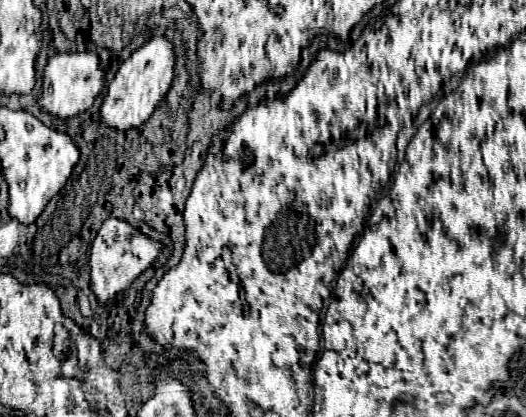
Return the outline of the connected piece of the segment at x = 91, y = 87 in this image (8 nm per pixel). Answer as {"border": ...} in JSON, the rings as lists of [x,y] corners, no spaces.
{"border":[[[83,52],[83,54],[53,54],[45,68],[43,68],[43,86],[39,92],[39,108],[51,116],[57,118],[73,118],[81,112],[85,112],[91,104],[93,98],[101,92],[103,86],[103,76],[105,72],[99,66],[97,54]]]}

